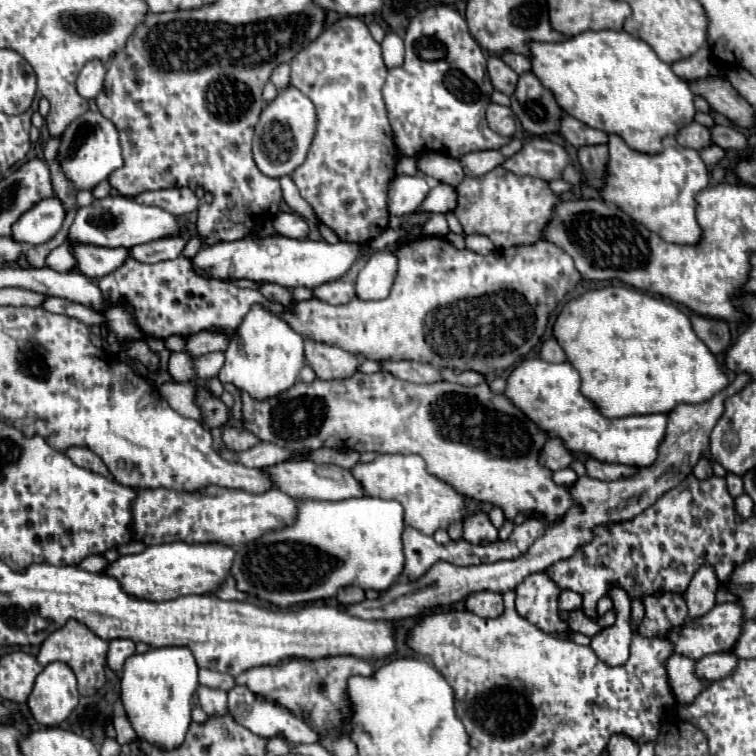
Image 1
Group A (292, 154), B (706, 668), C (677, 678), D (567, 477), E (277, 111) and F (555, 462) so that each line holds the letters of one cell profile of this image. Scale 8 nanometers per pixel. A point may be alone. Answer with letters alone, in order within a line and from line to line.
A E
B
C
D
F

